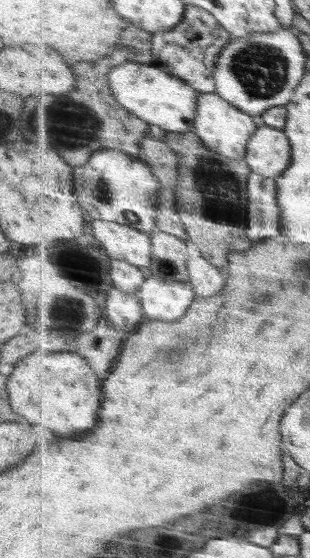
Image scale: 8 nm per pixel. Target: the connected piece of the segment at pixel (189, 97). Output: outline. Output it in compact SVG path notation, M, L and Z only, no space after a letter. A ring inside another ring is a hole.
M127 62L114 70L110 78L111 87L119 103L131 113L169 132L187 133L196 131L199 98L202 92L195 88L193 84L163 71L163 68L154 65L154 63Z

